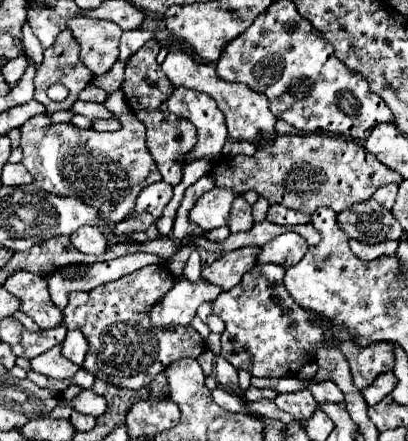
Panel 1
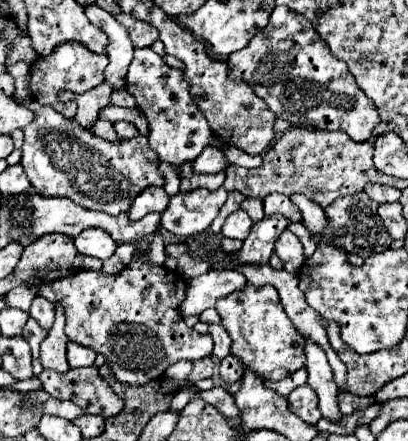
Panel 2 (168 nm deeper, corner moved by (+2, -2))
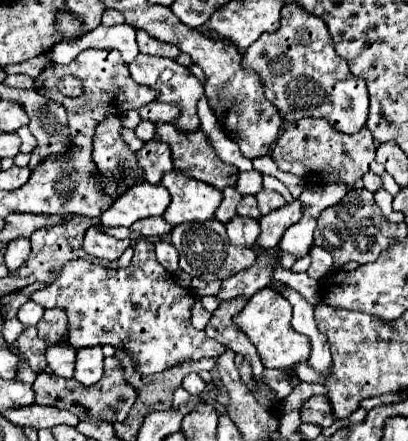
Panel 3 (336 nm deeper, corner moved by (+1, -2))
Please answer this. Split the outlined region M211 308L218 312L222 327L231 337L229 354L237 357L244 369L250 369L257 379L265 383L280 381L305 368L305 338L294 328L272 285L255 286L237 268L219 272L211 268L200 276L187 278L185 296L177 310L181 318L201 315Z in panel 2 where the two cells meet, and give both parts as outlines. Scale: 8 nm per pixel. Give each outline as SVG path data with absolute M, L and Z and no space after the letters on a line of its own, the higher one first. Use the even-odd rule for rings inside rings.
M211 268L200 276L187 278L185 296L177 312L181 318L201 315L203 311L215 308L218 299L228 296L245 285L247 279L237 268L226 268L219 272Z
M247 282L243 288L218 299L215 310L231 337L229 354L237 357L244 369L250 369L257 379L265 383L280 381L305 368L305 338L294 328L272 285L255 286Z

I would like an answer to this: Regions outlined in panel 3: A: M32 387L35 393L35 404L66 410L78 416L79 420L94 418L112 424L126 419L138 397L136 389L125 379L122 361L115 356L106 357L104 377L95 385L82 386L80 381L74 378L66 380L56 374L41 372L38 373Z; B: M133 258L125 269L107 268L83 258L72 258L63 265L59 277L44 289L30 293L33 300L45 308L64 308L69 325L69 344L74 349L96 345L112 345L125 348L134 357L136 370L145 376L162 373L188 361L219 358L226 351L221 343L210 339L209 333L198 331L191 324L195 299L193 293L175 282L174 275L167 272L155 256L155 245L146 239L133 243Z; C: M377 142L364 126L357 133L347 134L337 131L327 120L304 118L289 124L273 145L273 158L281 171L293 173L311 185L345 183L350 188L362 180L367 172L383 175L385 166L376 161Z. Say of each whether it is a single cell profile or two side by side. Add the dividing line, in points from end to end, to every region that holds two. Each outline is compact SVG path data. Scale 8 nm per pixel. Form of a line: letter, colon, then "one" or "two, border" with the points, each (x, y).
A: one
B: one
C: one

